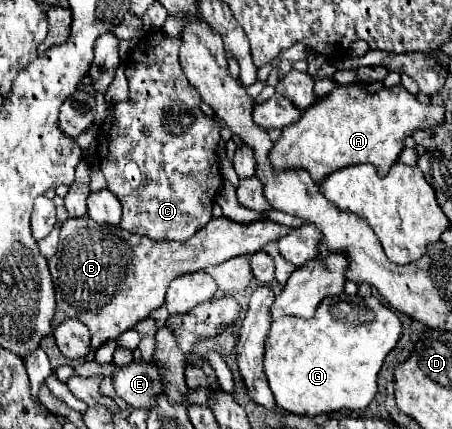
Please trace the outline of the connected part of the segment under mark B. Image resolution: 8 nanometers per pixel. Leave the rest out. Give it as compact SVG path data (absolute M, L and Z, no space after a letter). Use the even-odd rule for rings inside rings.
M220 216L212 218L210 224L200 228L190 240L156 242L126 232L120 226L112 228L88 218L70 218L60 228L60 234L68 236L60 236L58 252L48 260L56 290L56 314L60 320L76 318L92 328L92 348L96 350L106 340L132 330L160 308L164 304L166 286L174 278L222 264L234 256L250 256L262 250L264 244L284 236L288 230L290 228L270 220L238 224Z

